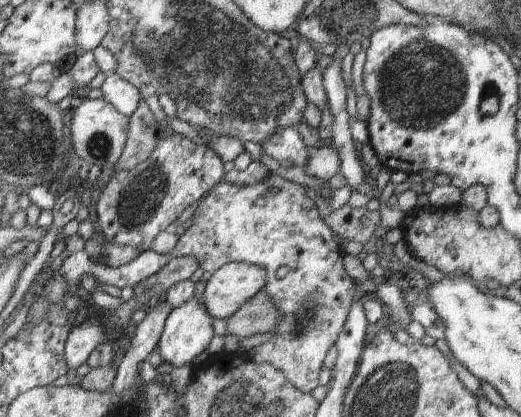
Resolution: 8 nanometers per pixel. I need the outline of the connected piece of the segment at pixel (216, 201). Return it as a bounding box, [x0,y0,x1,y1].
[59,173,359,393]

